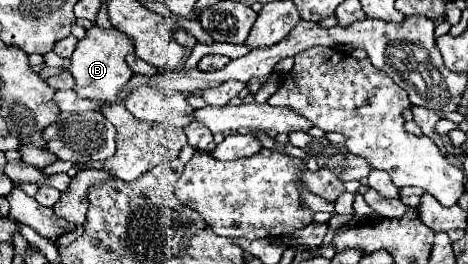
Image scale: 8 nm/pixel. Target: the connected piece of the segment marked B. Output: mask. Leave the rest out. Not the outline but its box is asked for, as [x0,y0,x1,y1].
[69,24,133,104]

